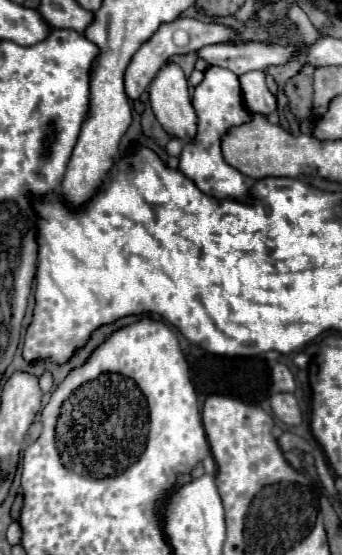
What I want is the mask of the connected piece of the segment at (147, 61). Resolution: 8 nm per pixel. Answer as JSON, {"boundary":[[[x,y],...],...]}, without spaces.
{"boundary":[[[177,17],[175,21],[161,25],[159,31],[139,47],[139,51],[133,55],[133,59],[125,71],[125,91],[127,91],[130,101],[134,102],[139,99],[141,93],[151,83],[151,79],[161,69],[161,65],[165,63],[165,59],[169,59],[171,55],[187,55],[205,45],[227,43],[227,41],[237,41],[237,31],[233,31],[231,27],[221,25],[221,23],[205,23],[205,21],[199,21],[193,17]]]}

